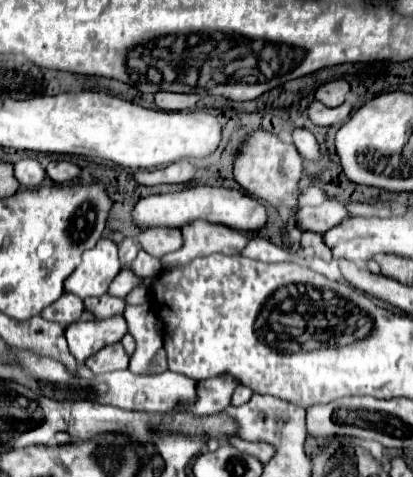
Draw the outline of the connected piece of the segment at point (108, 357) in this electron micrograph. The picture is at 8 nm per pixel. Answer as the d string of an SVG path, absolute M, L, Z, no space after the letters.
M114 343L110 347L104 347L102 351L98 351L96 355L92 355L90 359L86 359L86 365L92 371L98 373L106 373L106 371L116 371L116 369L126 369L128 367L128 353L124 351L122 343Z

